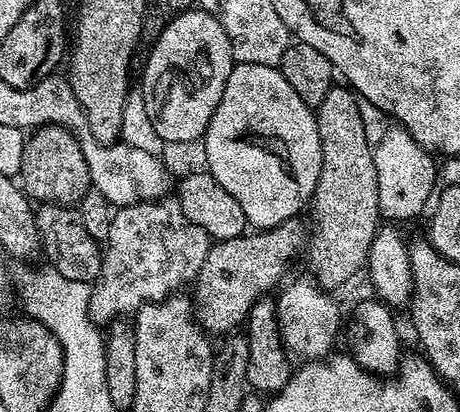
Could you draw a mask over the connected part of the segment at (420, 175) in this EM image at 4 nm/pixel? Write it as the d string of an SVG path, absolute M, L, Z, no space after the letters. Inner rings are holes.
M399 124L389 125L384 137L373 147L374 165L378 177L378 206L380 217L406 220L416 215L433 195L438 182L438 164L426 148Z

